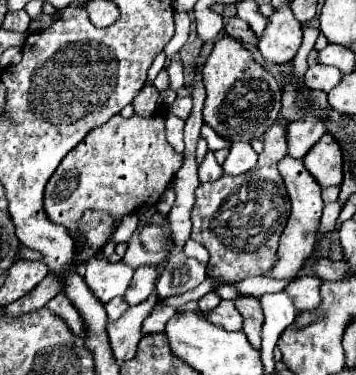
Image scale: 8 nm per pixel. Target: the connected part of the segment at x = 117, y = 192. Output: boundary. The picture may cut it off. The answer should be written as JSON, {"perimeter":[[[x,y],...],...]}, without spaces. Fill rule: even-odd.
{"perimeter":[[[163,115],[123,119],[111,117],[105,125],[87,133],[87,137],[61,161],[45,187],[45,213],[51,223],[65,225],[77,245],[87,239],[77,231],[85,211],[107,211],[119,225],[137,205],[157,205],[167,183],[175,177],[183,155],[175,153],[165,139]]]}

